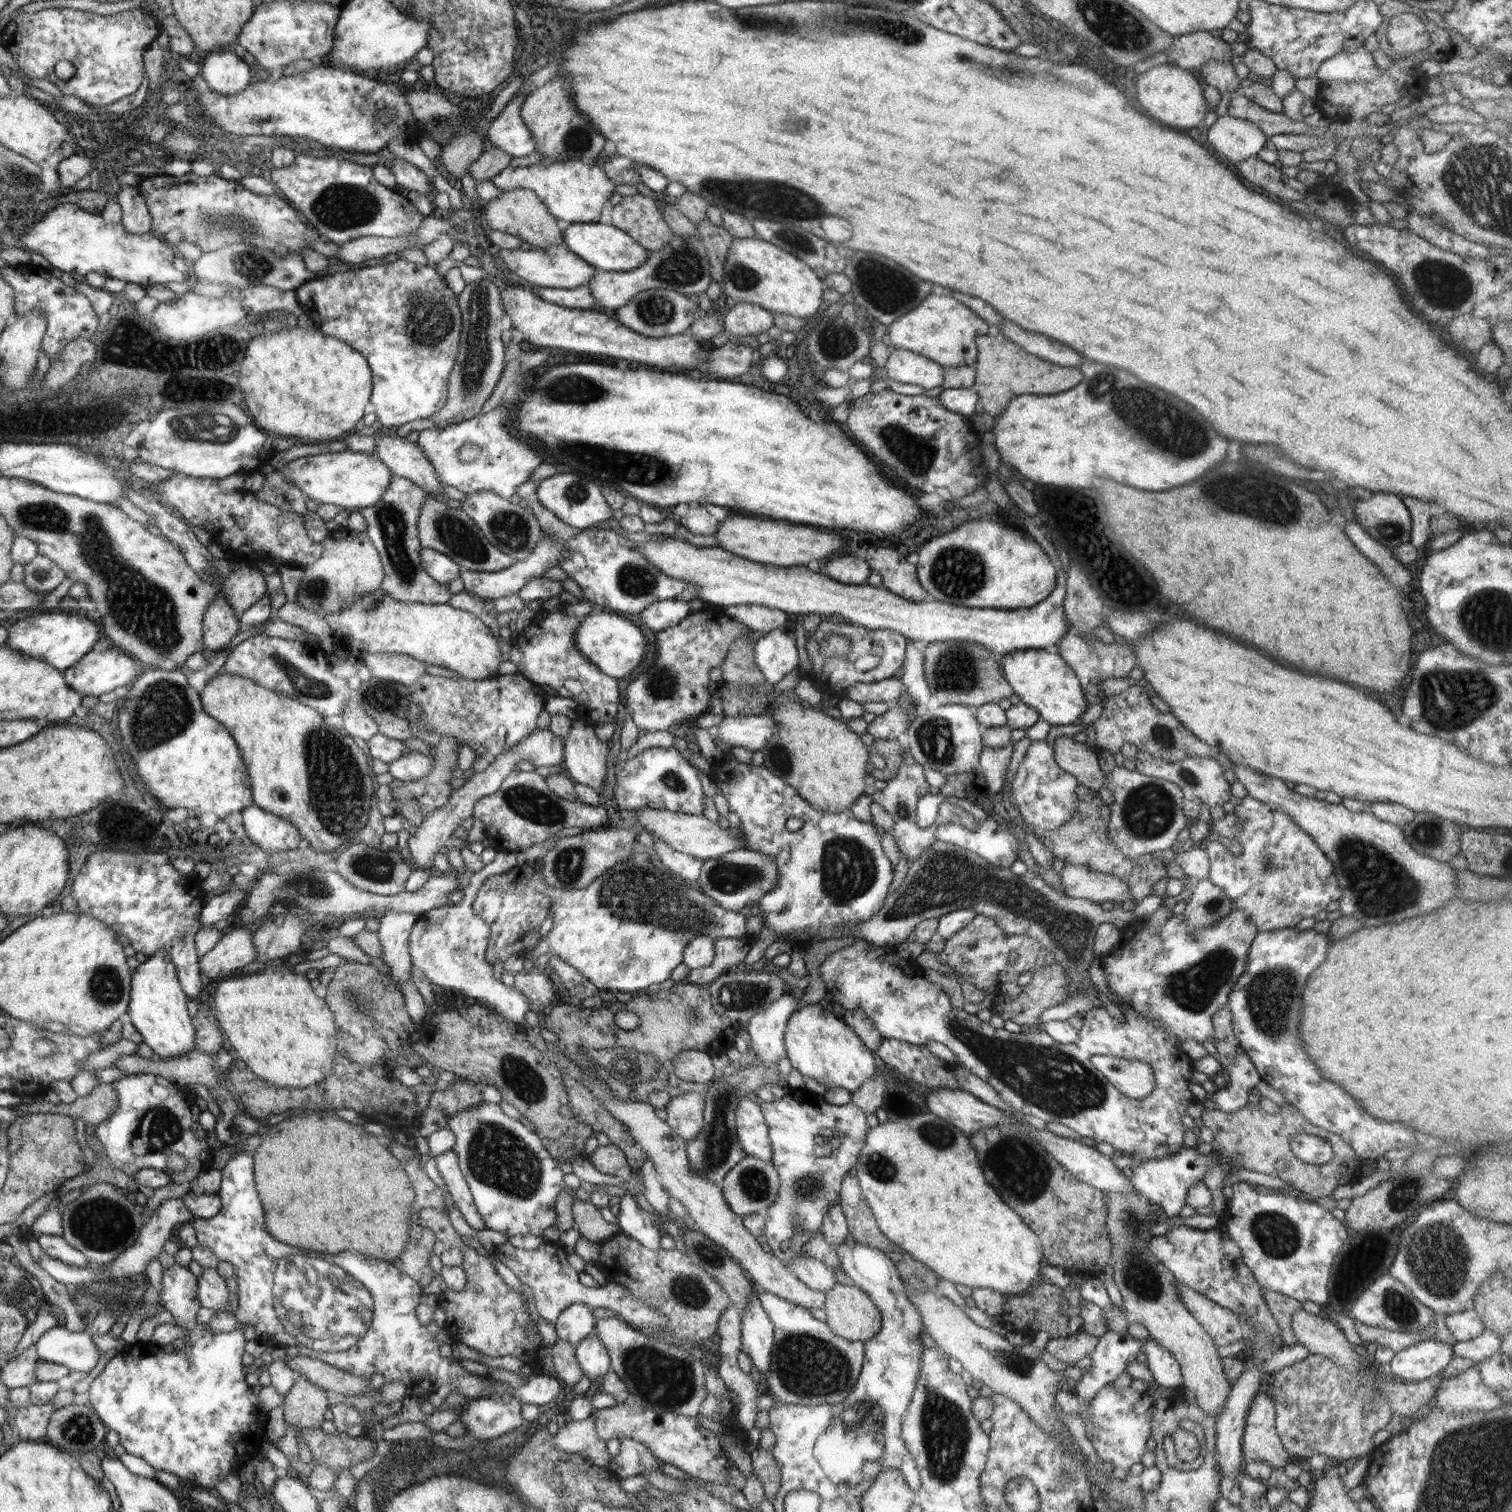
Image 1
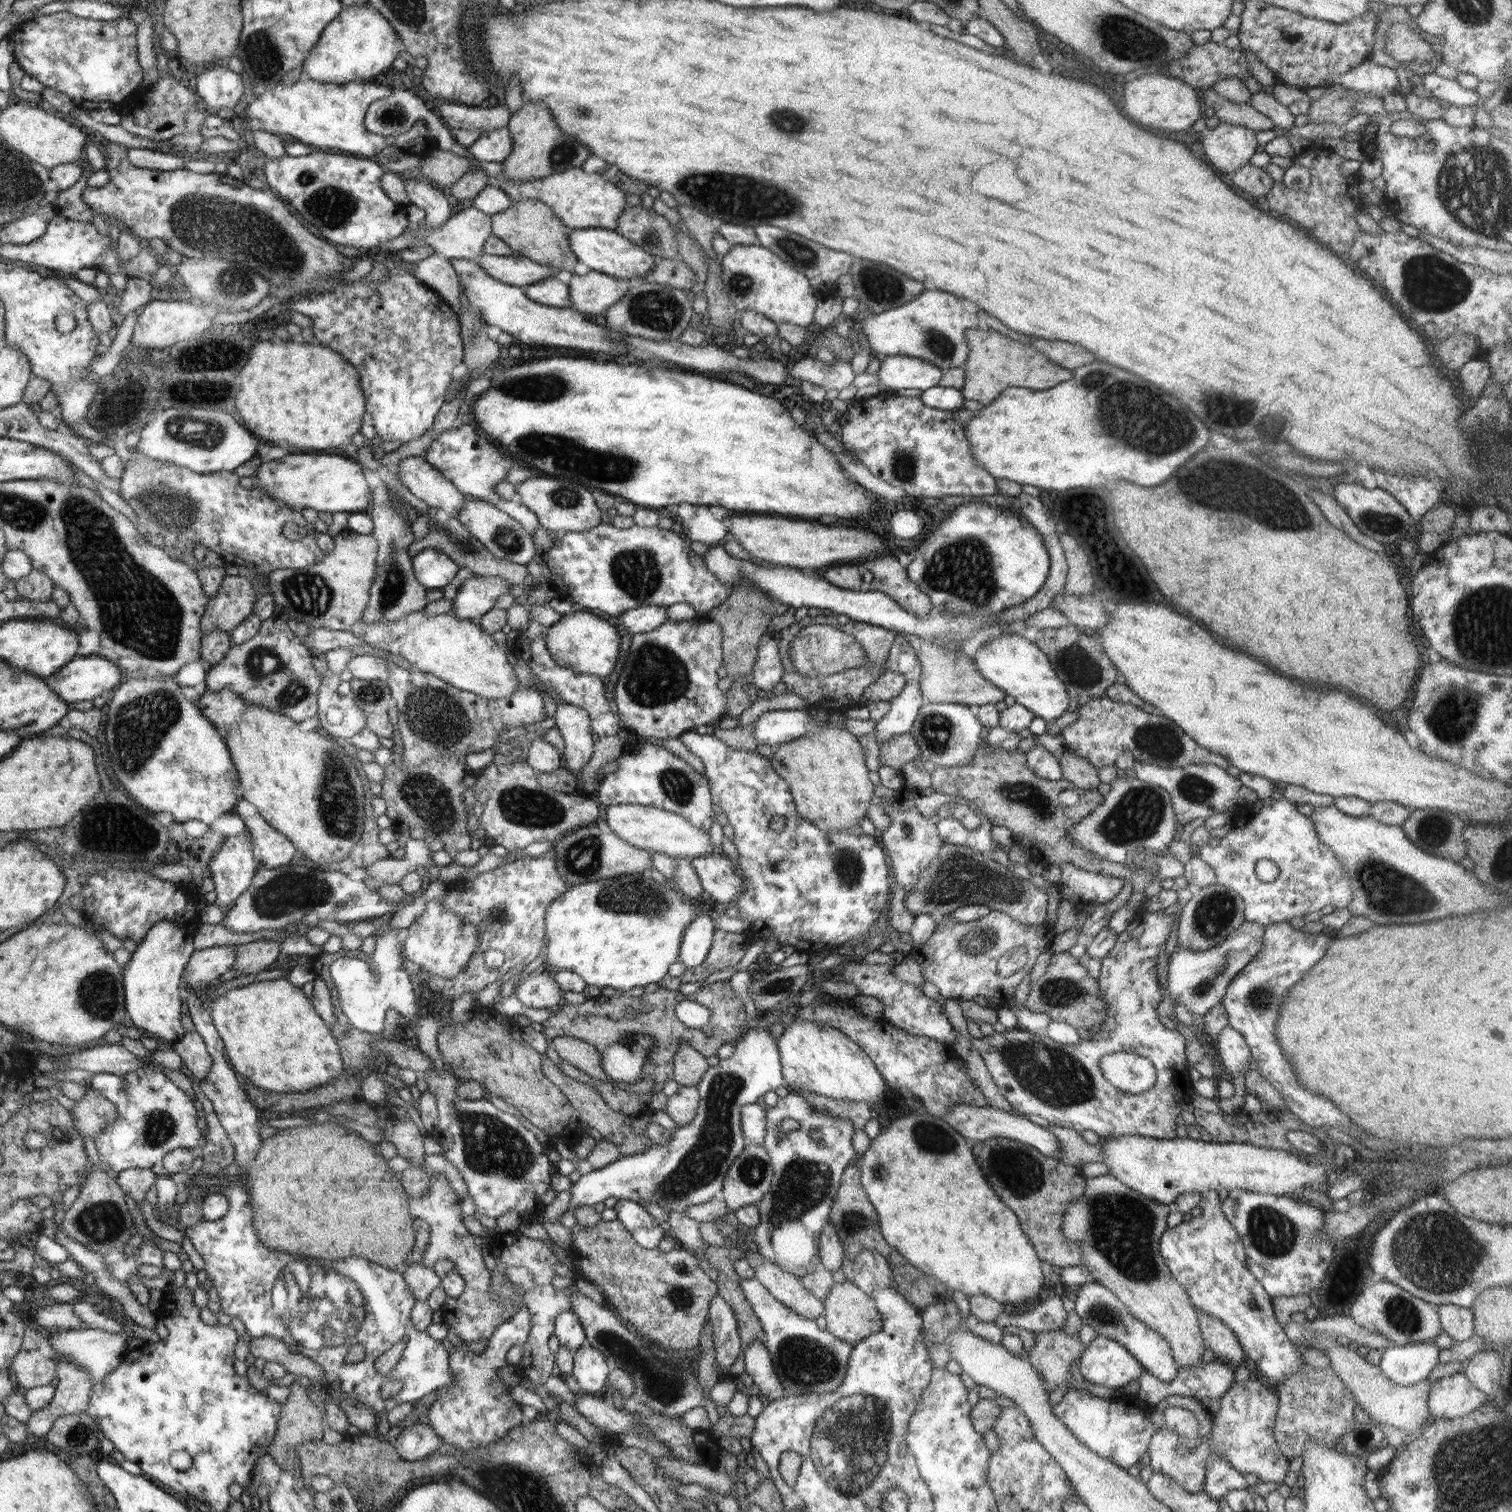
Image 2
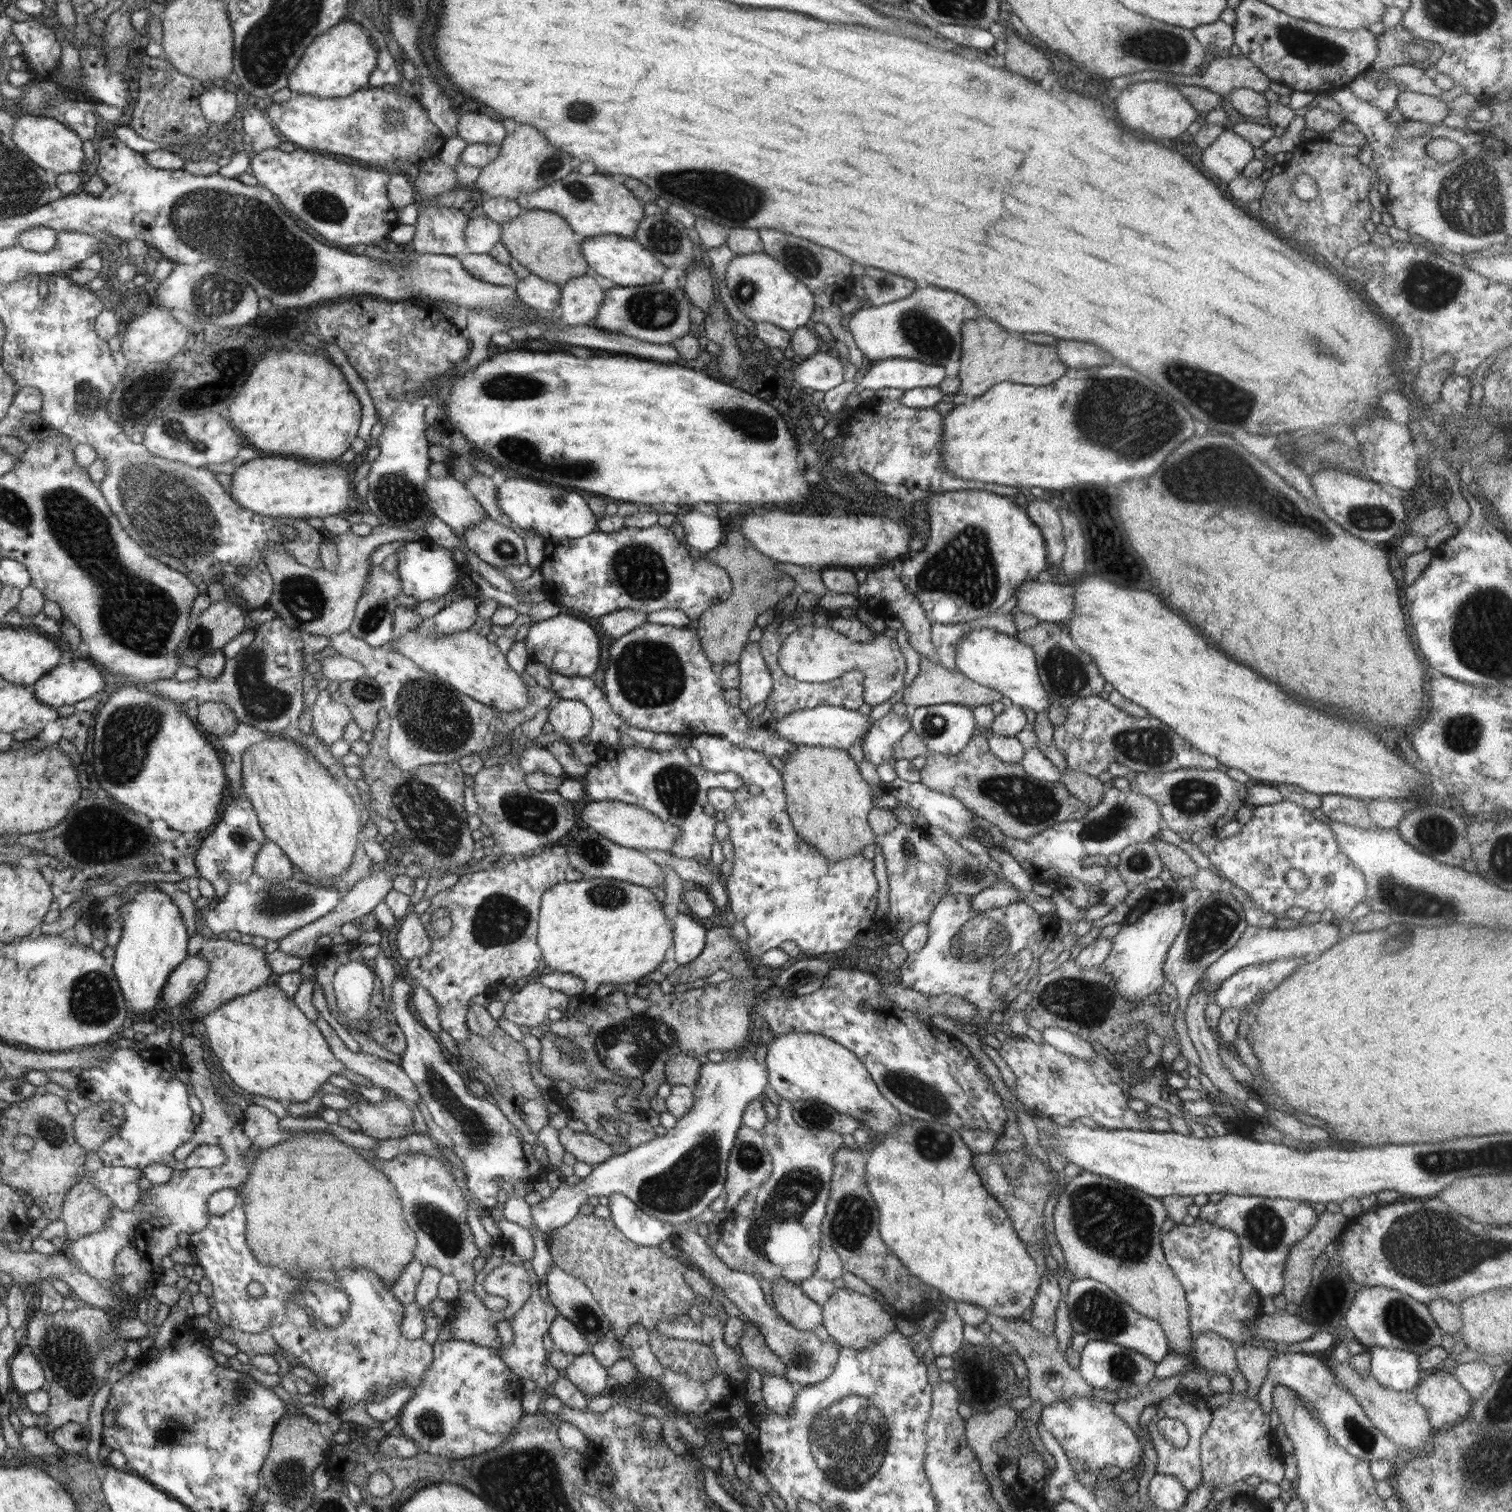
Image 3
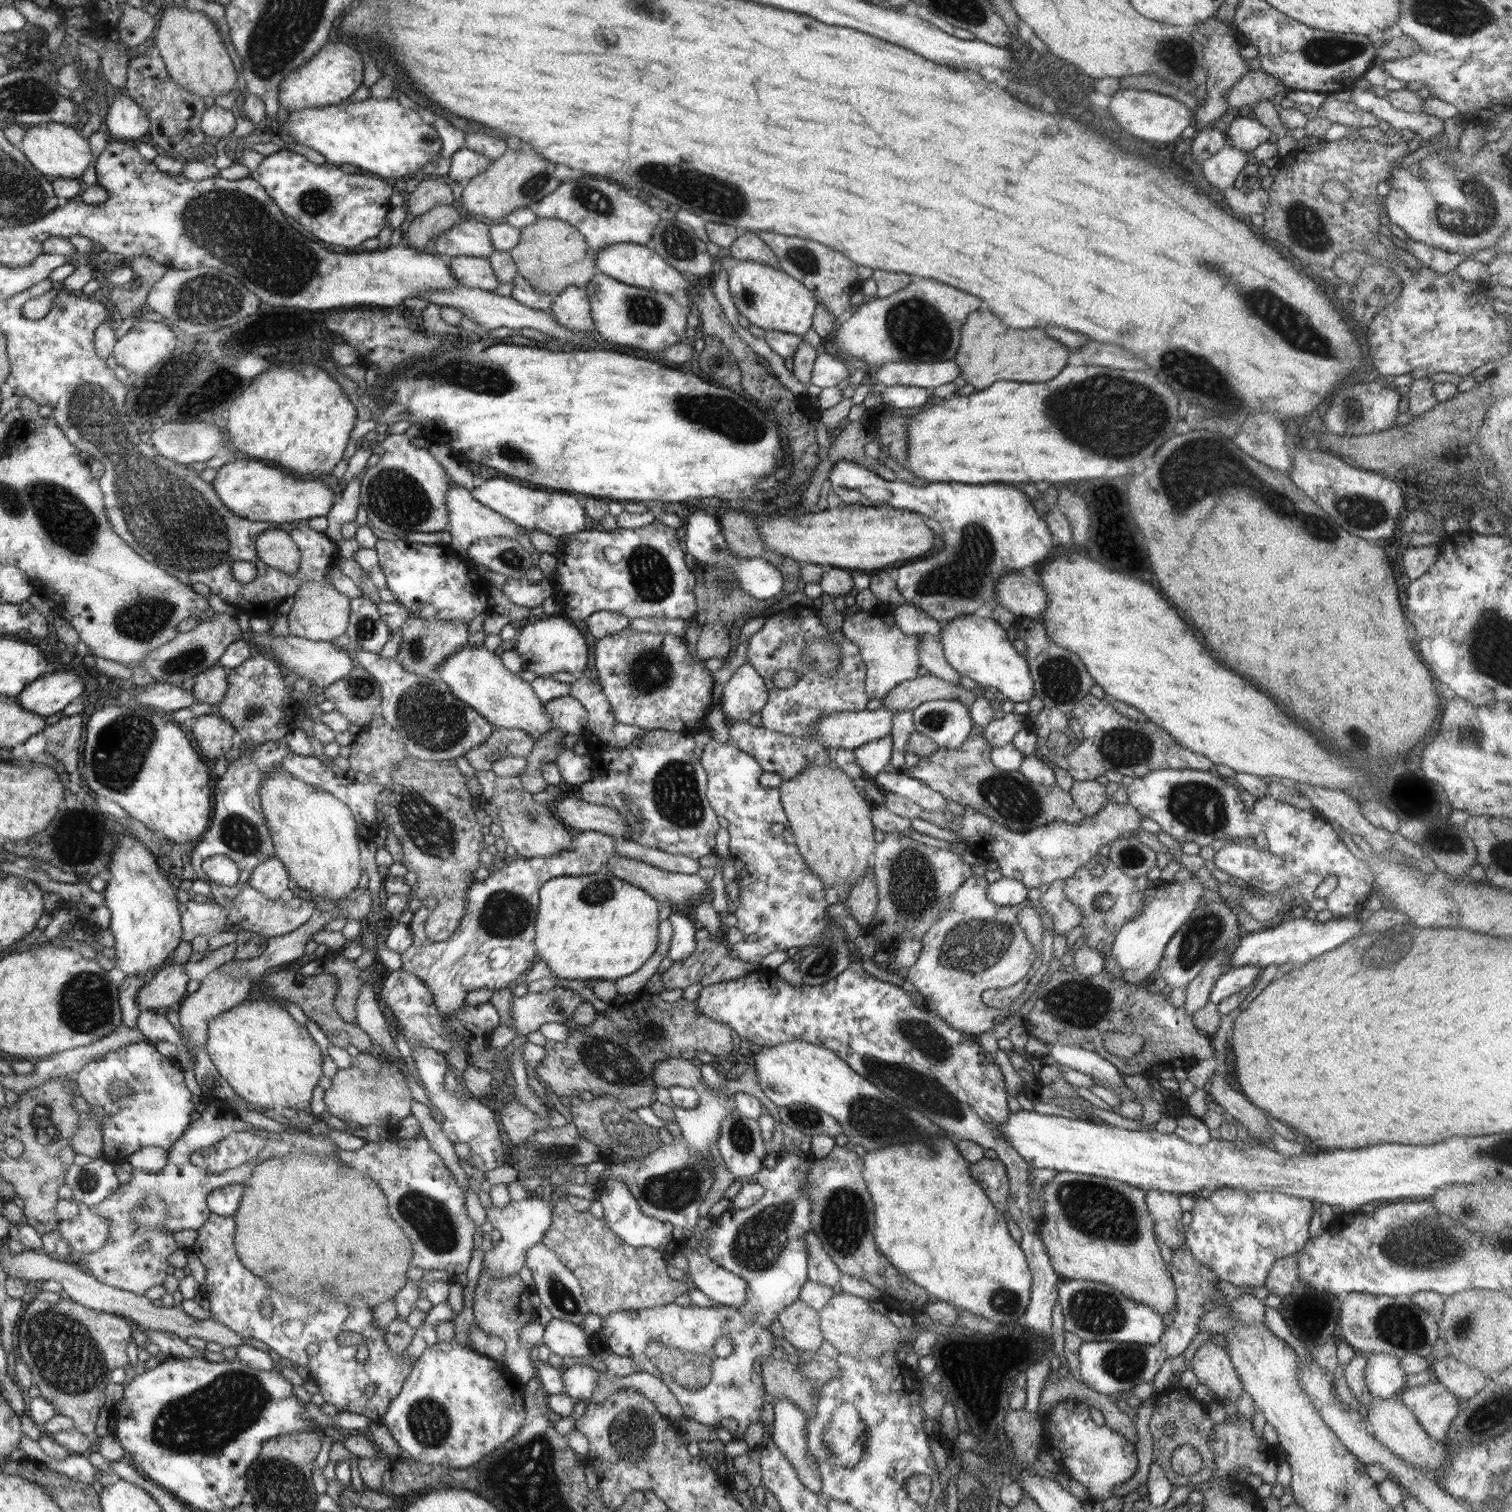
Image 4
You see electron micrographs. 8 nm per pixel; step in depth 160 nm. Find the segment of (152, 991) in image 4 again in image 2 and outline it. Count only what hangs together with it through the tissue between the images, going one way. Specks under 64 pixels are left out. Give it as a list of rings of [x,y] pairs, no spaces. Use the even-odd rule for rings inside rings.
[[[233,945],[197,950],[187,964],[184,984],[194,991],[202,990],[210,982],[218,980],[219,976],[231,970],[235,960]]]

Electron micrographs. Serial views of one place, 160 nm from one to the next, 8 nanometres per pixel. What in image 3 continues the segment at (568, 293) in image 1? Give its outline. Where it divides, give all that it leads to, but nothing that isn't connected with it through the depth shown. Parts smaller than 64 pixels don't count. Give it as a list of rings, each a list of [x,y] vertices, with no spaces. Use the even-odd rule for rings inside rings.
[[[532,273],[528,277],[518,280],[513,287],[525,306],[540,314],[554,311],[562,298],[560,285]]]

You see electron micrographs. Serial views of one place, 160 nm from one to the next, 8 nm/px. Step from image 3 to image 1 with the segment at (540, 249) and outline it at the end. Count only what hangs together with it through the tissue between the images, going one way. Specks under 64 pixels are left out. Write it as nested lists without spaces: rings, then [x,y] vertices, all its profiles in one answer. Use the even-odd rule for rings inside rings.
[[[515,188],[501,192],[500,196],[482,205],[481,212],[486,213],[485,218],[492,230],[518,237],[525,247],[544,250],[550,245],[563,243],[563,225],[532,190]]]

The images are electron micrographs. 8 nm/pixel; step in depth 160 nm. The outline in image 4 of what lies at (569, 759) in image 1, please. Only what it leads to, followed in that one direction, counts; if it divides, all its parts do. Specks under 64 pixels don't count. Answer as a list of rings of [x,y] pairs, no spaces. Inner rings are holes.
[[[566,695],[546,702],[545,708],[553,730],[564,730],[567,735],[586,733],[589,717],[582,703],[575,698]]]

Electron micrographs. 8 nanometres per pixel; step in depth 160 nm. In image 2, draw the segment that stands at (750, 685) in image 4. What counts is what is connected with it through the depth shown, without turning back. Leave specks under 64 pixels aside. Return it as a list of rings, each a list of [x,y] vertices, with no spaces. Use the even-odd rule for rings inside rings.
[[[769,634],[763,636],[756,654],[756,666],[751,672],[754,686],[765,691],[772,691],[781,681],[784,667],[779,657],[777,638]]]

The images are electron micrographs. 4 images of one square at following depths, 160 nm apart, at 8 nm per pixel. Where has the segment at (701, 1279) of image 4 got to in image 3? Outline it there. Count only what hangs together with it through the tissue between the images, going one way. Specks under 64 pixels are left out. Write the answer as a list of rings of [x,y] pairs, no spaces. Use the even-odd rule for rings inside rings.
[[[679,1231],[672,1235],[675,1246],[683,1249],[686,1256],[690,1258],[690,1263],[704,1276],[709,1278],[715,1288],[720,1288],[732,1304],[740,1309],[744,1318],[757,1325],[764,1331],[765,1342],[768,1348],[782,1360],[785,1366],[785,1378],[790,1382],[801,1382],[805,1386],[812,1386],[821,1380],[826,1380],[832,1374],[835,1367],[840,1346],[832,1340],[821,1342],[820,1338],[814,1335],[814,1331],[798,1330],[787,1320],[785,1321],[776,1310],[773,1310],[767,1303],[762,1286],[756,1279],[756,1275],[740,1272],[728,1268],[722,1260],[716,1256],[714,1250],[706,1244],[706,1239],[694,1233],[694,1231]]]

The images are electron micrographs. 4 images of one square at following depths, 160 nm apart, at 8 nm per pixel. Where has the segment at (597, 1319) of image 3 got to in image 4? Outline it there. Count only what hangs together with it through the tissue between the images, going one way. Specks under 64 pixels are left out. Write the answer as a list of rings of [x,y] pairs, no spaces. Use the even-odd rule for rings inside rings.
[[[544,1243],[535,1244],[527,1250],[526,1263],[536,1286],[536,1294],[544,1306],[552,1313],[554,1318],[565,1320],[580,1325],[586,1314],[591,1312],[586,1304],[582,1289],[579,1285],[578,1277],[564,1266],[558,1255]]]

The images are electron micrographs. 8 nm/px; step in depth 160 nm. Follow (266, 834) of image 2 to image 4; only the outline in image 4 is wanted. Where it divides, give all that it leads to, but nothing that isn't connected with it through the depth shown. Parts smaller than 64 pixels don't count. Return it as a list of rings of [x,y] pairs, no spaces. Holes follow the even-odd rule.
[[[275,855],[271,860],[260,864],[252,872],[252,876],[247,883],[261,892],[265,898],[278,900],[283,892],[288,890],[289,877],[287,866],[284,866],[283,862],[278,860]]]

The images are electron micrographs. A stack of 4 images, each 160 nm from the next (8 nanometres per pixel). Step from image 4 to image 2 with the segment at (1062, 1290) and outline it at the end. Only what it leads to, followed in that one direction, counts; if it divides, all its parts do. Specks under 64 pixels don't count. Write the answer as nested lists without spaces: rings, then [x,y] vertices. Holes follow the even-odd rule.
[[[1096,1281],[1083,1284],[1077,1292],[1075,1311],[1081,1318],[1082,1326],[1092,1326],[1098,1336],[1108,1337],[1120,1343],[1140,1361],[1147,1372],[1152,1373],[1156,1378],[1166,1382],[1177,1375],[1180,1366],[1176,1364],[1168,1342],[1158,1334],[1159,1332],[1132,1316],[1124,1303],[1120,1302],[1120,1299],[1103,1284]]]

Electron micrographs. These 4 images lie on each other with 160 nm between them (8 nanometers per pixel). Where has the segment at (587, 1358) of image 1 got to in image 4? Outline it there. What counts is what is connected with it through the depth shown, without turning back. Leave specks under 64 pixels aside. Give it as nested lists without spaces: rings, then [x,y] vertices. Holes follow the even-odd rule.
[[[577,1363],[562,1372],[565,1393],[577,1403],[587,1403],[597,1385],[599,1372],[588,1365]]]

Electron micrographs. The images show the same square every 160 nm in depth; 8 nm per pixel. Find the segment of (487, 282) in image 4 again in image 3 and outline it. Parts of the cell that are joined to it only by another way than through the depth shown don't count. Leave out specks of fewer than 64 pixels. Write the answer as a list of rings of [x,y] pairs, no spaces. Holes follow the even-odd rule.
[[[464,253],[459,259],[463,267],[478,280],[506,287],[514,286],[519,280],[510,265],[500,264],[490,254]]]

